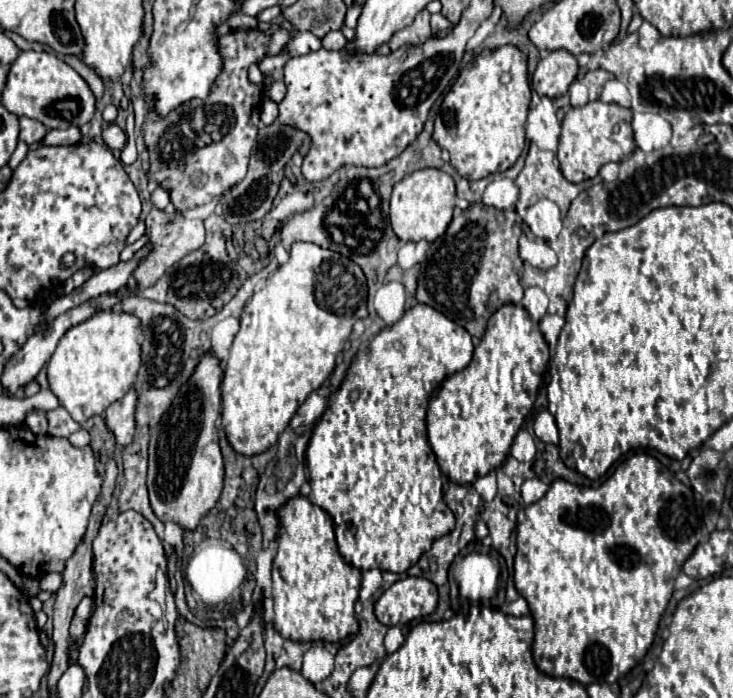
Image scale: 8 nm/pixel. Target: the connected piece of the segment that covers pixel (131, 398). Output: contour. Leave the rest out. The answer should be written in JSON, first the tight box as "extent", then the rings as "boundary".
{"extent":[103,387,137,447],"boundary":[[[133,387],[131,391],[127,391],[127,395],[123,399],[117,399],[103,413],[107,427],[115,433],[119,447],[129,445],[131,439],[133,439],[133,433],[135,433],[135,403],[137,403],[137,395],[135,395],[135,387]]]}

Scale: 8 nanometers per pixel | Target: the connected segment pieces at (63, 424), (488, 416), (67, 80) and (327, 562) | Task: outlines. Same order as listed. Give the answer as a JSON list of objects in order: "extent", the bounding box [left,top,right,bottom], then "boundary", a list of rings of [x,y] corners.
[{"extent":[47,405,81,437],"boundary":[[[61,405],[57,409],[53,409],[53,411],[49,411],[47,419],[49,419],[49,433],[55,435],[55,437],[69,437],[71,433],[81,429],[81,425],[75,423],[71,419],[71,415],[67,413],[67,409],[61,407]]]},{"extent":[427,305,549,485],"boundary":[[[503,305],[499,311],[495,311],[495,315],[491,315],[487,331],[481,343],[475,347],[471,365],[447,377],[427,407],[429,445],[437,457],[441,471],[451,481],[471,485],[477,477],[483,477],[503,465],[517,431],[521,429],[527,413],[537,399],[537,389],[547,367],[547,359],[549,345],[545,343],[537,323],[531,321],[531,317],[521,305]]]},{"extent":[1,51,95,129],"boundary":[[[23,51],[9,71],[1,105],[17,117],[41,121],[47,129],[67,129],[91,121],[95,113],[95,95],[87,81],[57,55],[49,51]]]},{"extent":[273,495,361,643],"boundary":[[[297,495],[279,509],[279,521],[285,531],[279,537],[279,549],[273,559],[273,569],[277,569],[283,579],[283,583],[273,583],[275,629],[291,641],[337,643],[355,635],[359,623],[353,607],[359,597],[361,571],[341,559],[331,517],[307,497]]]}]

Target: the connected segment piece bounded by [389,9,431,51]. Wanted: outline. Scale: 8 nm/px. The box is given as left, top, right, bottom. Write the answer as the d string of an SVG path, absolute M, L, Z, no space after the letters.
M423 9L415 21L407 27L403 27L401 31L397 31L391 41L389 47L391 51L397 51L401 45L421 45L431 37L431 27L429 27L429 11Z

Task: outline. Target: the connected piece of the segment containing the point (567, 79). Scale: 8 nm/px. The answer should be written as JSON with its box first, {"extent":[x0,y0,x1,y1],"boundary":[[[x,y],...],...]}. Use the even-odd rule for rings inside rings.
{"extent":[531,49,579,99],"boundary":[[[563,49],[551,51],[545,59],[539,61],[531,77],[531,85],[541,97],[545,95],[553,99],[553,97],[567,93],[577,73],[579,73],[577,59],[569,51],[563,51]]]}

